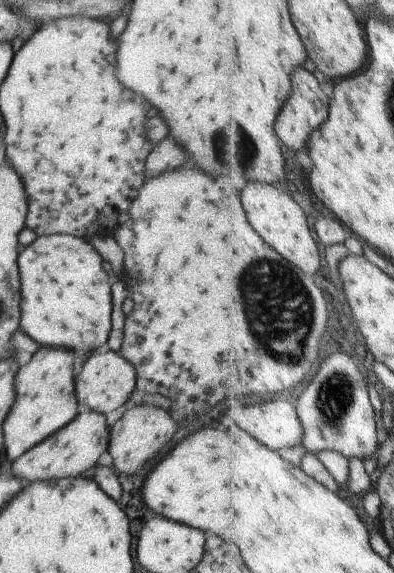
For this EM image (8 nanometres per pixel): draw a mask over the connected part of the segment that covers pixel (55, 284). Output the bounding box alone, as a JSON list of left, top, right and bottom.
[17,234,111,366]

